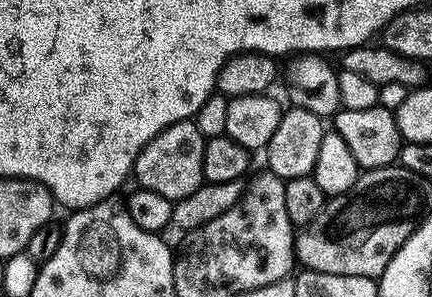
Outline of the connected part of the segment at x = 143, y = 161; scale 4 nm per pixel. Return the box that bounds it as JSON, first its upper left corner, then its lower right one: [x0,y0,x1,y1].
[133,119,204,203]

